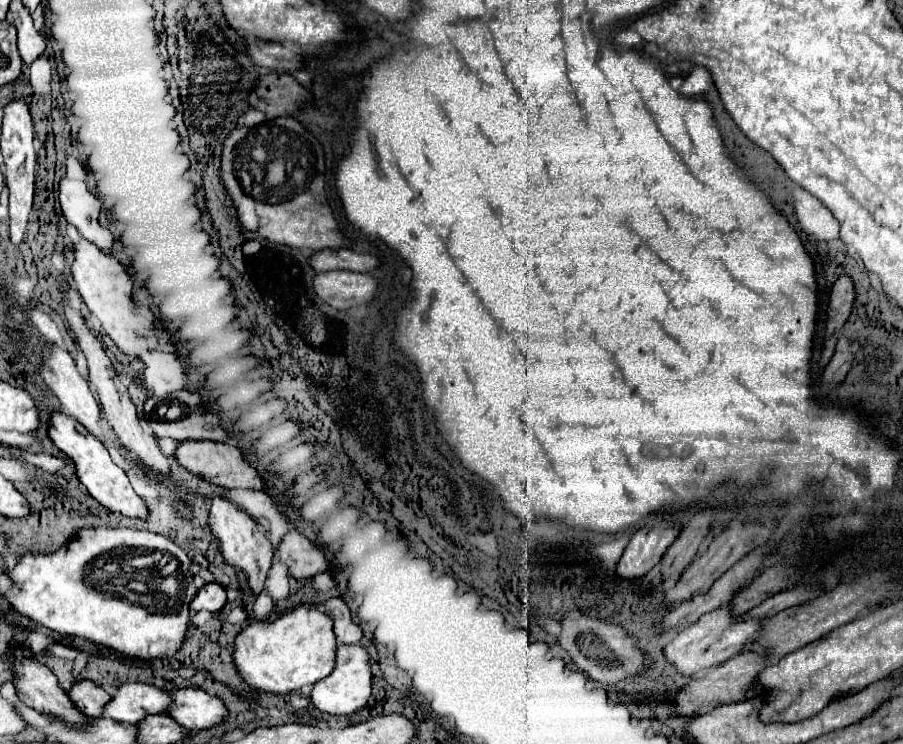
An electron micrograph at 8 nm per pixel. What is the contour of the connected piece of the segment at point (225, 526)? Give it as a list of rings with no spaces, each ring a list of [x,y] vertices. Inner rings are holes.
[[[215,497],[209,509],[209,529],[211,535],[215,537],[219,551],[225,559],[227,565],[241,569],[247,575],[247,583],[253,595],[263,591],[263,583],[267,577],[267,571],[271,567],[271,559],[273,559],[273,547],[271,543],[257,531],[255,521],[245,515],[241,509],[237,509],[237,505],[233,505],[231,501],[223,499],[223,497]]]

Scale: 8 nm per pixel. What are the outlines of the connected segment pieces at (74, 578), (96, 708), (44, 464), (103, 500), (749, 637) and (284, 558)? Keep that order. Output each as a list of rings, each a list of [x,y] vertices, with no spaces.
[[[109,527],[81,529],[67,545],[59,547],[53,553],[19,555],[15,567],[5,569],[5,577],[11,581],[11,589],[1,591],[1,595],[19,615],[33,619],[35,623],[55,633],[83,637],[95,645],[103,645],[131,659],[173,657],[181,647],[187,631],[189,607],[193,613],[217,613],[227,601],[225,589],[217,583],[207,583],[197,591],[189,567],[191,561],[185,551],[163,535]]]
[[[81,679],[75,685],[71,685],[67,693],[73,705],[77,705],[81,713],[85,713],[85,717],[99,717],[103,705],[109,701],[109,695],[93,681],[87,681],[87,679]]]
[[[9,449],[9,453],[29,461],[31,465],[41,467],[47,473],[59,473],[63,469],[63,465],[67,463],[67,459],[59,459],[59,457],[53,457],[47,453],[29,453],[29,451],[19,451],[19,449]]]
[[[53,411],[47,423],[47,435],[53,441],[53,445],[69,459],[75,463],[75,473],[77,479],[87,487],[87,491],[109,511],[117,511],[121,515],[127,517],[147,517],[147,509],[141,497],[135,495],[125,471],[121,467],[117,467],[111,459],[111,455],[107,453],[107,449],[103,447],[103,443],[99,439],[95,439],[81,423],[77,423],[75,419],[63,415],[61,411]]]
[[[719,607],[719,609],[703,615],[691,627],[679,631],[665,645],[663,655],[665,655],[667,663],[671,663],[675,667],[675,673],[685,675],[685,677],[697,677],[697,675],[705,673],[707,669],[721,665],[729,657],[737,655],[745,645],[749,645],[757,637],[759,625],[761,625],[761,621],[741,621],[741,619],[735,621],[735,617],[731,617],[727,607]]]
[[[297,531],[287,533],[275,553],[279,555],[279,561],[287,565],[293,579],[309,579],[327,569],[323,551]]]

